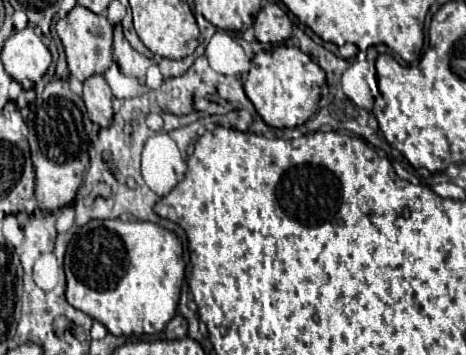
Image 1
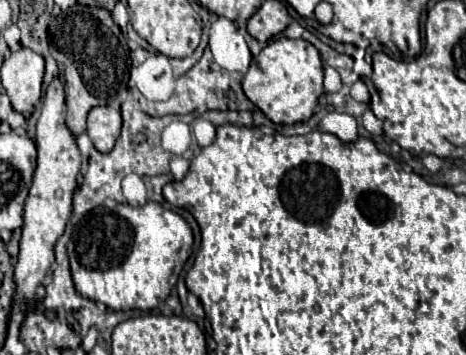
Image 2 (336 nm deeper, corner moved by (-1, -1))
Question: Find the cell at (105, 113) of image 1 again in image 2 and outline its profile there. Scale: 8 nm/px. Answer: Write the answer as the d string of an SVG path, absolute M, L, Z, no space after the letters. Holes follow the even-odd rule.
M94 107L88 113L88 137L100 153L108 153L120 133L120 111L112 107Z

